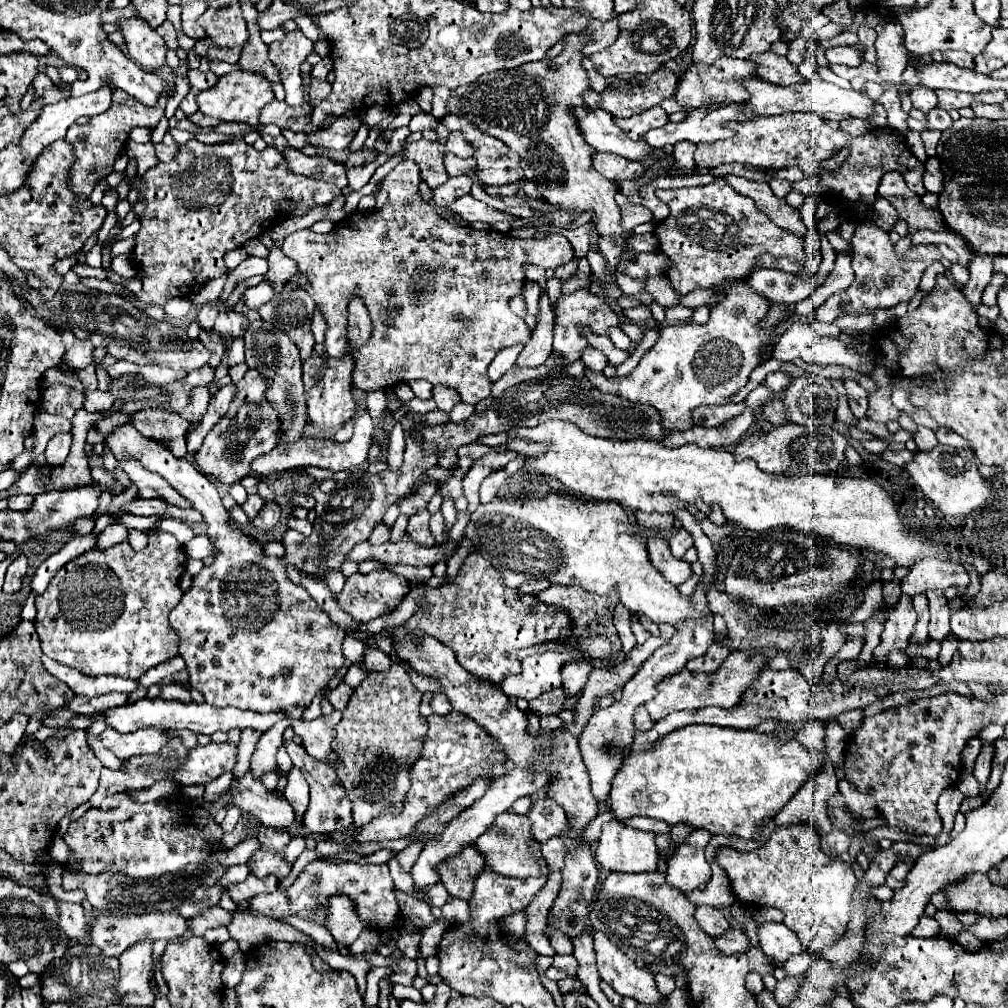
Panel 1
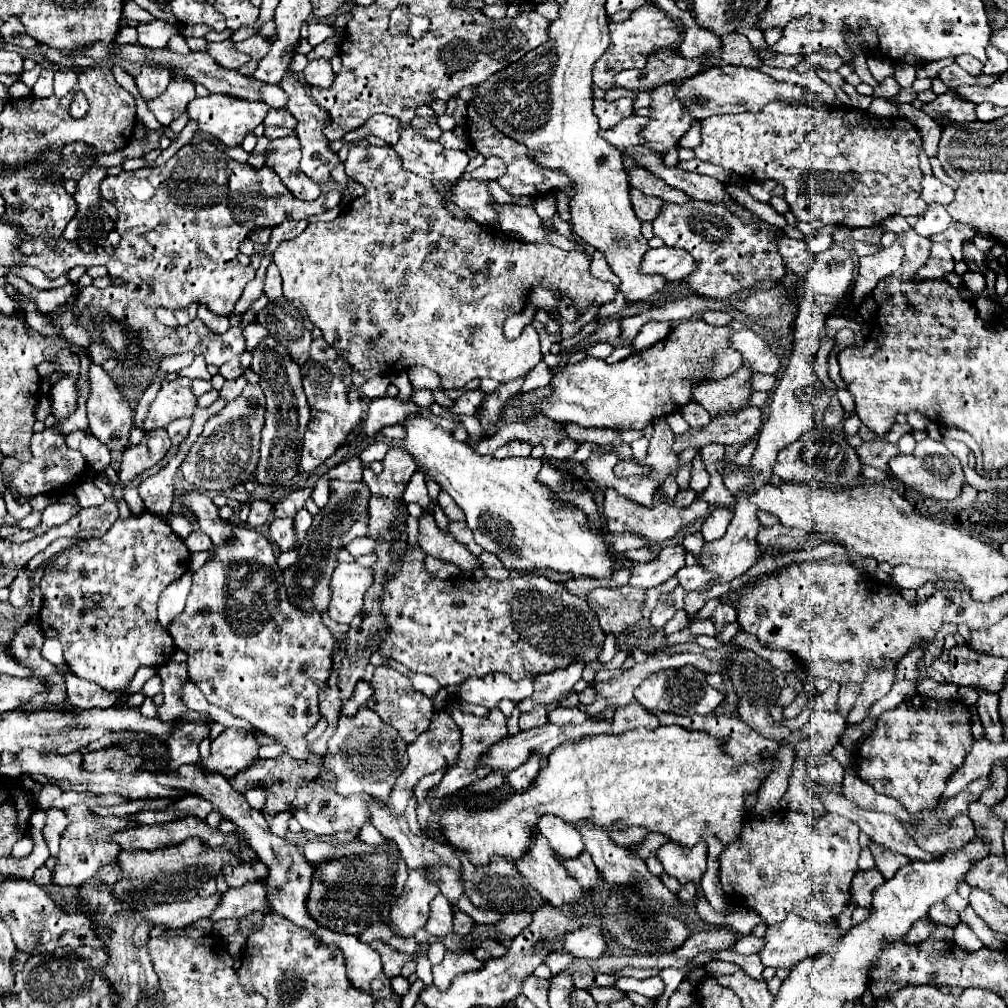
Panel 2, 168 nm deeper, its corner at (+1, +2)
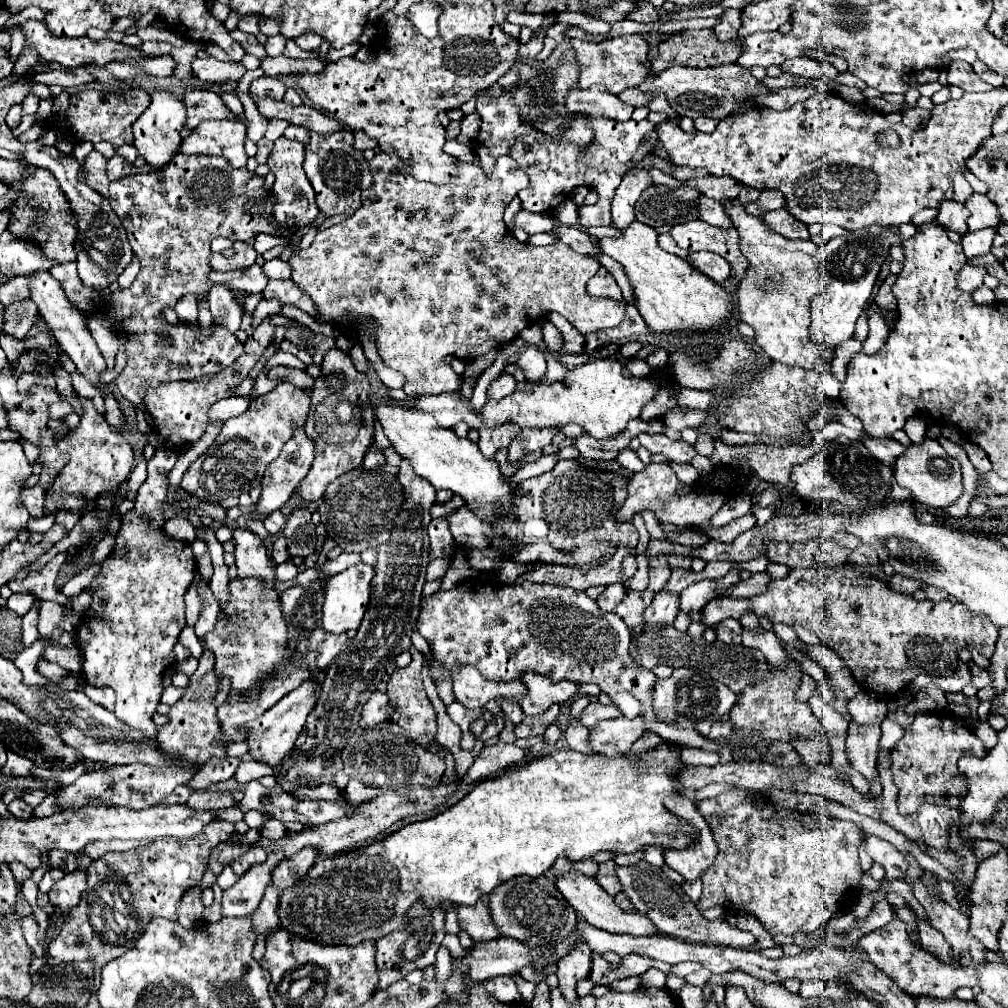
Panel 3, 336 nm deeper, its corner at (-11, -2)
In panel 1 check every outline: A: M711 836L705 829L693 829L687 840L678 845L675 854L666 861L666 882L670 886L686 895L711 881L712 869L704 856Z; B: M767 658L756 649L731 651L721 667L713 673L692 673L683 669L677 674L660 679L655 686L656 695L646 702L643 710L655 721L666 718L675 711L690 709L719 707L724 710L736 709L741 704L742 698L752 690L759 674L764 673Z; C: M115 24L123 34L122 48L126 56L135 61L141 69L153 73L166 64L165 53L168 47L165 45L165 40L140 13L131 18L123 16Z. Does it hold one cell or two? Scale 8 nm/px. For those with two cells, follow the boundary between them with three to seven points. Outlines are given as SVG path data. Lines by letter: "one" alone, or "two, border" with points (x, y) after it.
A: one
B: one
C: one

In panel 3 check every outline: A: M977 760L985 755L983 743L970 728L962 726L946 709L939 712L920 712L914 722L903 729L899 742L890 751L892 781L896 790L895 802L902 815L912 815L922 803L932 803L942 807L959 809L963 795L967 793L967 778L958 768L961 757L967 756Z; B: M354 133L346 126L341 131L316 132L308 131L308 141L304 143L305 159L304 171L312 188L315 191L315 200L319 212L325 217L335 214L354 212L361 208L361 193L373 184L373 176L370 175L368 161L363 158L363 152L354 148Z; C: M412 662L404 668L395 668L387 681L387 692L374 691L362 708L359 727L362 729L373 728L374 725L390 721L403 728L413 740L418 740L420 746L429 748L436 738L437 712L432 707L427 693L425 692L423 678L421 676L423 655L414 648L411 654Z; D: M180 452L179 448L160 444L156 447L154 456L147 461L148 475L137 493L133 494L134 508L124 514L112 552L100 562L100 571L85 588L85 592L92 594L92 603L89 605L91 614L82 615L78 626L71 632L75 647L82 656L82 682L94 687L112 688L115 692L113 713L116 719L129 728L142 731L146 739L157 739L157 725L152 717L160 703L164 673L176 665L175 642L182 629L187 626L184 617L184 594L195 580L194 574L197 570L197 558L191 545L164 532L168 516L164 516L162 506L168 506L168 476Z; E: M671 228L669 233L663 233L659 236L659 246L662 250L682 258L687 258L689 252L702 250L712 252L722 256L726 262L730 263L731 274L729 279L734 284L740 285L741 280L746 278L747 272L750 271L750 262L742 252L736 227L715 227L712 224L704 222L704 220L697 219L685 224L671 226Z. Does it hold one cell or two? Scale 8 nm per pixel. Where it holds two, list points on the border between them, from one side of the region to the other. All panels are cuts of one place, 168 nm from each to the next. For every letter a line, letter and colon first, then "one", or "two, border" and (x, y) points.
A: one
B: one
C: two, border (386, 693), (388, 703), (392, 707), (391, 713), (388, 716), (389, 720)
D: one
E: two, border (670, 233), (671, 237), (680, 247), (689, 251)

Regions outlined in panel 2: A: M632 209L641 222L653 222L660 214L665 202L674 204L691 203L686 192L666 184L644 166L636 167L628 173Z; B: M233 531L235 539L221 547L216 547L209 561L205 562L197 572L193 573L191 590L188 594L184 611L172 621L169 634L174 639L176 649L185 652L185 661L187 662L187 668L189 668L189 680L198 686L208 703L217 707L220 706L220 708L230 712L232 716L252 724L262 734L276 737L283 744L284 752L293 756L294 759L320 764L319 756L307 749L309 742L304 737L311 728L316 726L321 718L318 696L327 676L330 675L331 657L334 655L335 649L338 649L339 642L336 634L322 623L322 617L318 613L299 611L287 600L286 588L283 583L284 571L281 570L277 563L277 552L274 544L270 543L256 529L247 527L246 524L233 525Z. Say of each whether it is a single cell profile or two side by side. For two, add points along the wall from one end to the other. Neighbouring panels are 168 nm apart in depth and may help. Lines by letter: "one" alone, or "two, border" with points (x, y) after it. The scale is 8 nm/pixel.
A: two, border (631, 188), (637, 187), (647, 195), (660, 197), (665, 201)
B: one

